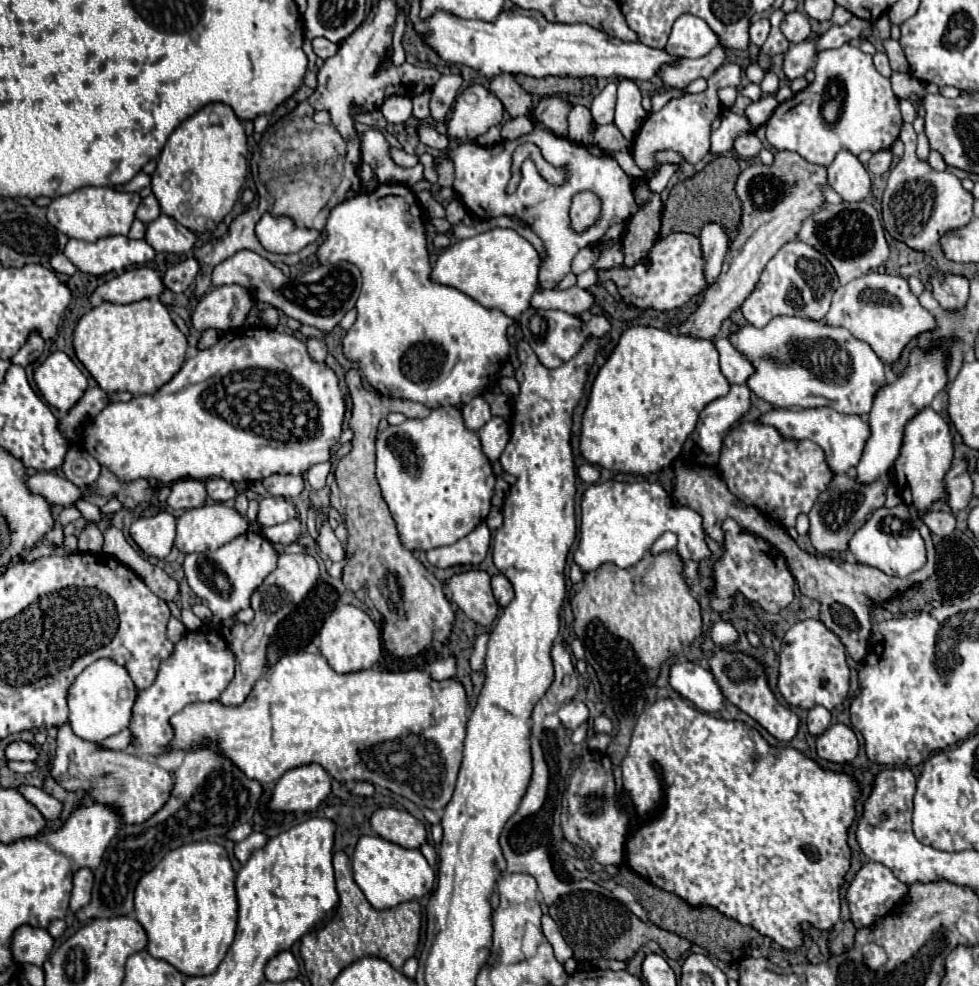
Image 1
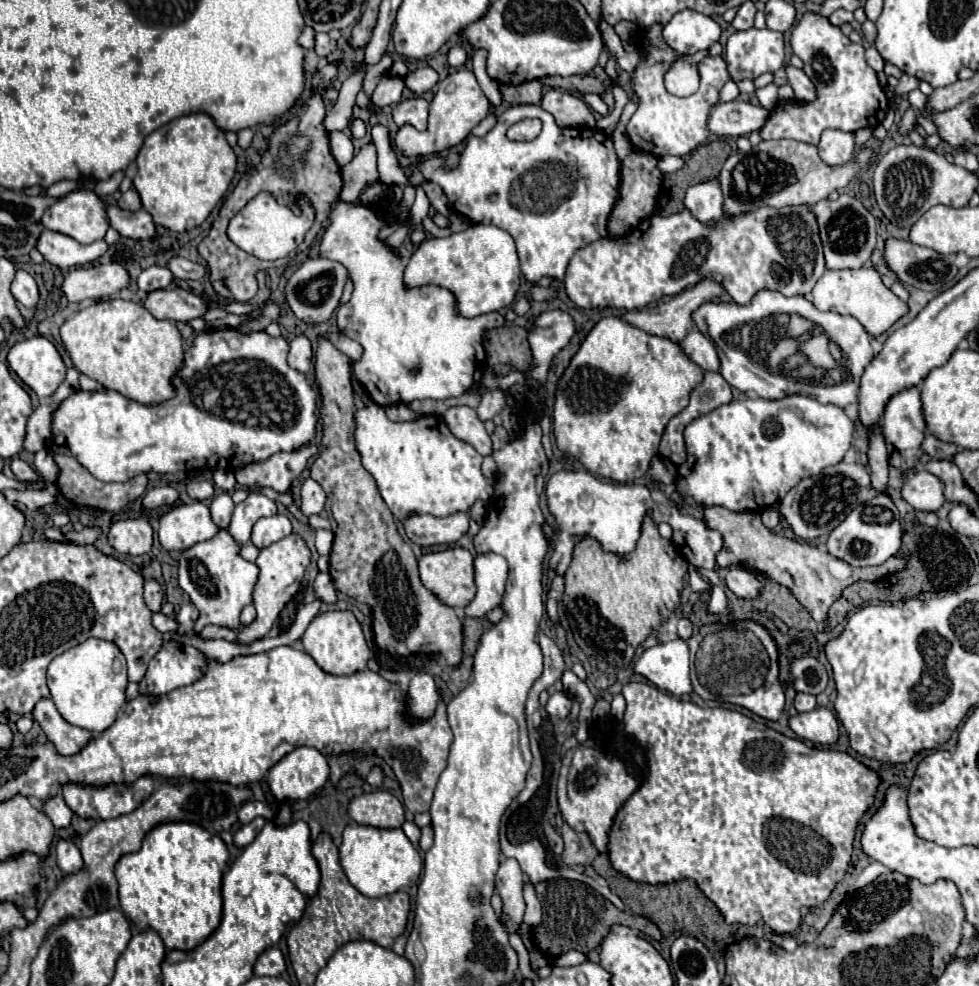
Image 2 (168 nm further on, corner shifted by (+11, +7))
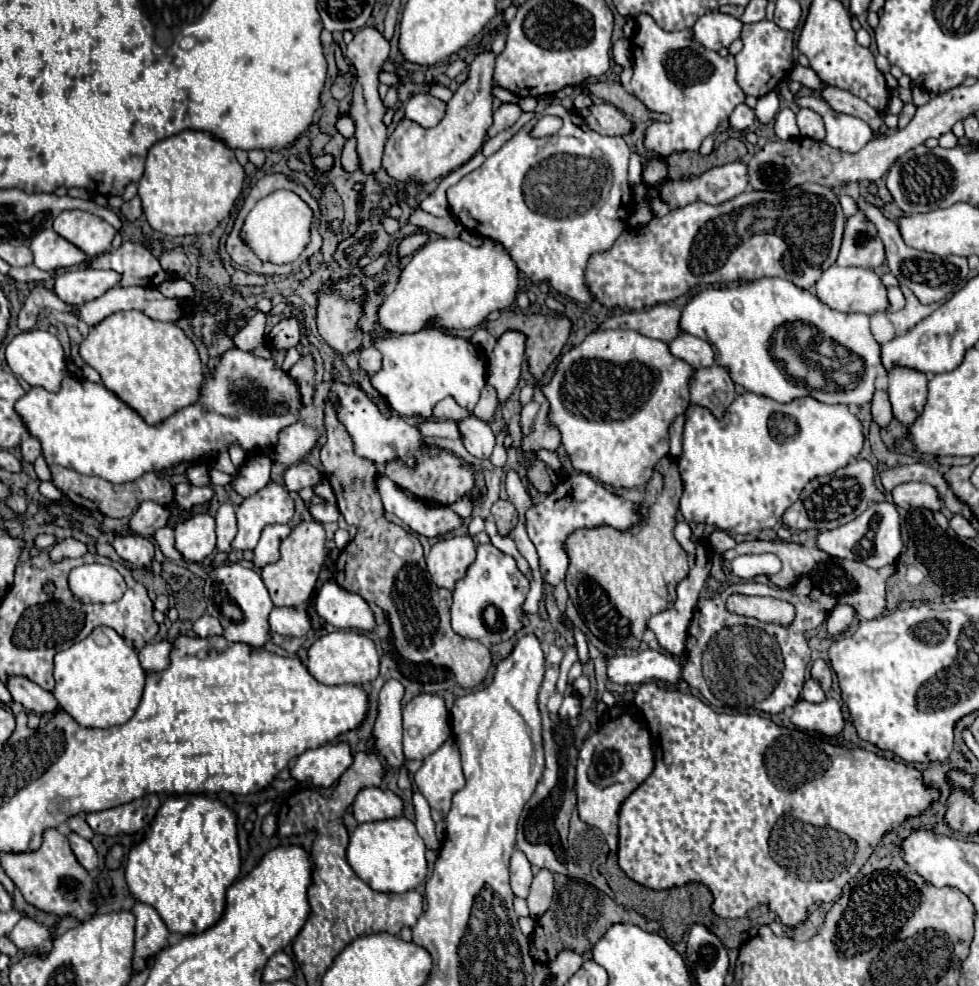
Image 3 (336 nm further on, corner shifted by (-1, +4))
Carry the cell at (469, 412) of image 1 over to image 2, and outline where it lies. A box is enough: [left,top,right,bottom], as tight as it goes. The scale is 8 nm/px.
[442,407,492,455]

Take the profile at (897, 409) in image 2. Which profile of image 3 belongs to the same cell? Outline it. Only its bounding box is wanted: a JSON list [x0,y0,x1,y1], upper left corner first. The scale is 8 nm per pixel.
[888,368,928,432]

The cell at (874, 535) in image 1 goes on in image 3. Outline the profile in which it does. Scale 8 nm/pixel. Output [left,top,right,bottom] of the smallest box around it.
[818,502,902,568]

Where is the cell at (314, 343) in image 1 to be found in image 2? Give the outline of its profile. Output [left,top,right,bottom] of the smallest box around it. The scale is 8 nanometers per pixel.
[288,337,312,373]

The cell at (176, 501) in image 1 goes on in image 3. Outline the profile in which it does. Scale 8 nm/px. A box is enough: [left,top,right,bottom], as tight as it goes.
[130,502,178,536]

